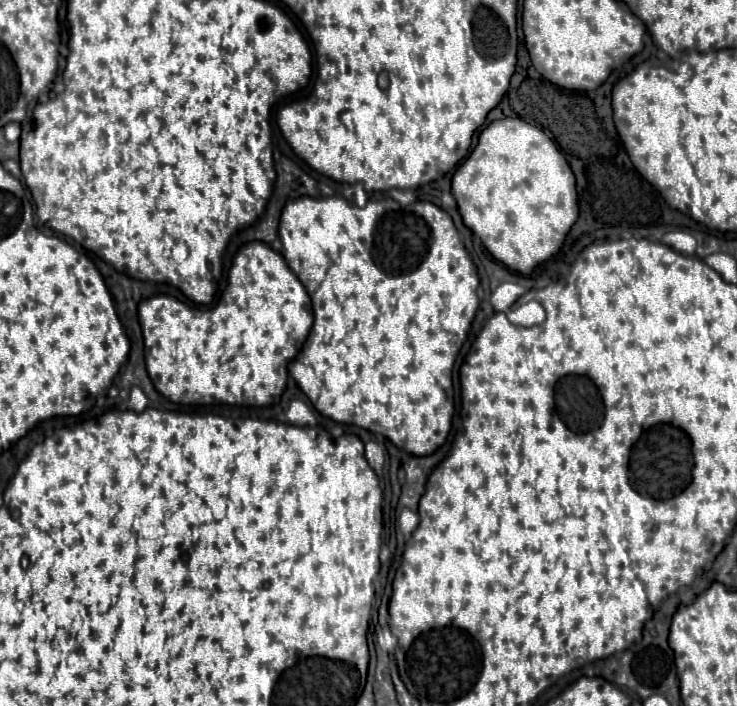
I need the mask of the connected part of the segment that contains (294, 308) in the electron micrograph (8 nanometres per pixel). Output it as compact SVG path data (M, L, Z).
M251 242L239 250L229 270L229 284L213 308L193 308L171 296L155 296L139 304L139 322L145 340L145 364L157 392L177 404L207 406L209 396L233 406L273 406L287 384L287 366L303 348L311 332L311 298L305 286L285 266L281 254L263 242Z

